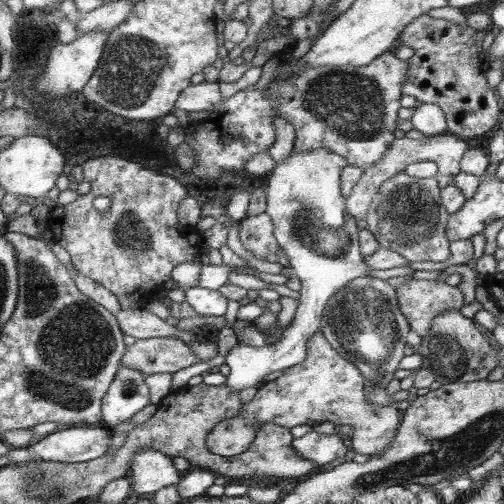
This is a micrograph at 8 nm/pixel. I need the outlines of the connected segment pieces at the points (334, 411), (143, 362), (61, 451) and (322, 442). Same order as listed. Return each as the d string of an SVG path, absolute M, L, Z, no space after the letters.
M316 332L307 342L307 351L304 362L287 368L275 380L263 383L254 398L243 403L238 415L220 422L208 436L207 448L218 456L236 458L258 439L256 430L266 422L291 429L298 424L313 427L330 421L335 425L340 424L342 428L345 425L353 426L349 436L356 453L371 457L384 454L399 430L402 412L396 406L370 402L370 397L366 395L366 377L363 372L338 352L322 332Z
M178 336L172 338L138 339L124 352L124 367L136 369L145 375L172 373L199 362L192 348Z
M104 426L55 430L37 443L28 445L28 450L35 459L58 463L89 462L106 454L110 442L108 431Z
M314 431L306 435L295 438L293 445L296 452L300 453L305 460L312 460L320 467L329 463L335 464L339 460L343 460L344 455L348 451L348 447L344 445L342 432L320 433Z

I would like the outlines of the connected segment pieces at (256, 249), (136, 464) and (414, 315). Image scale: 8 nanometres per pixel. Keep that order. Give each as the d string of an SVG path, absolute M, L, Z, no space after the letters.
M262 212L246 217L239 223L240 240L246 248L258 259L265 259L268 254L274 254L281 248L275 239L275 226L269 214Z
M148 447L136 455L130 470L132 471L130 480L133 483L131 501L152 500L158 490L177 486L183 474L174 467L172 457Z
M411 279L397 287L399 304L411 328L421 338L431 332L436 315L444 311L460 309L464 295L460 286L451 286L446 281Z

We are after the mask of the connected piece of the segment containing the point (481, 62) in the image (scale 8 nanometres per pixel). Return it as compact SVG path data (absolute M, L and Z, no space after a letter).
M428 15L420 16L413 21L400 34L397 45L405 45L414 49L414 56L409 59L409 72L407 80L404 82L403 93L414 96L422 103L434 103L442 107L446 114L446 133L454 134L462 139L482 136L494 128L500 120L500 102L496 96L496 89L488 86L486 72L490 68L489 60L486 60L482 52L482 38L485 38L487 31L476 30L470 26L460 26L451 21L432 17Z

